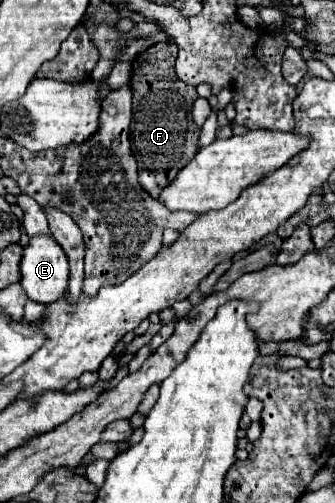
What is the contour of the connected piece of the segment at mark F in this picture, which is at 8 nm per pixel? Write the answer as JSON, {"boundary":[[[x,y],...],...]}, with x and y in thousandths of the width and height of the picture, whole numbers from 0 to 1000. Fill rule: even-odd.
{"boundary":[[[493,82],[493,85],[469,85],[469,89],[445,93],[439,101],[415,105],[403,113],[403,121],[391,125],[391,165],[385,165],[397,177],[391,292],[397,292],[397,308],[409,316],[409,328],[415,328],[415,360],[457,392],[475,392],[487,368],[504,368],[522,356],[522,344],[534,344],[534,336],[546,336],[546,328],[558,328],[570,320],[570,312],[582,312],[588,276],[600,264],[600,256],[576,245],[576,233],[570,233],[570,217],[588,197],[588,181],[576,169],[552,169],[546,161],[534,161],[516,149],[522,117],[528,117],[528,89],[516,82]]]}

